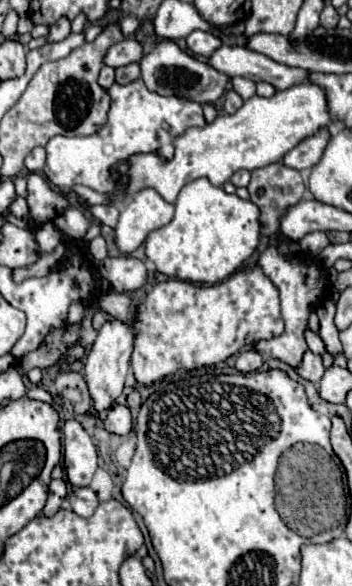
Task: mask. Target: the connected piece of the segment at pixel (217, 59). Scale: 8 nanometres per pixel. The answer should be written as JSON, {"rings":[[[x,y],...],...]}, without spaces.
{"rings":[[[222,45],[208,59],[208,63],[214,69],[226,73],[228,77],[240,75],[256,83],[266,81],[274,85],[278,91],[310,81],[310,71],[300,67],[286,67],[284,63],[272,61],[262,53],[256,53],[248,47],[238,47],[238,45]]]}

